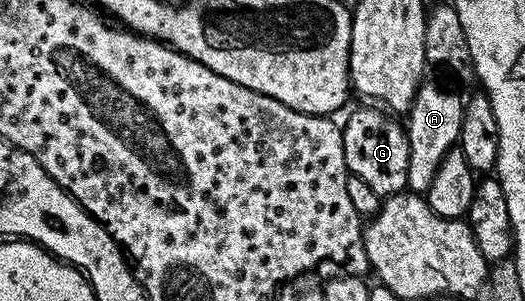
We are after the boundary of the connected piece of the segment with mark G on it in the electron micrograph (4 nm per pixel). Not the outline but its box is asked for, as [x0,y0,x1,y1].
[341,105,408,197]

